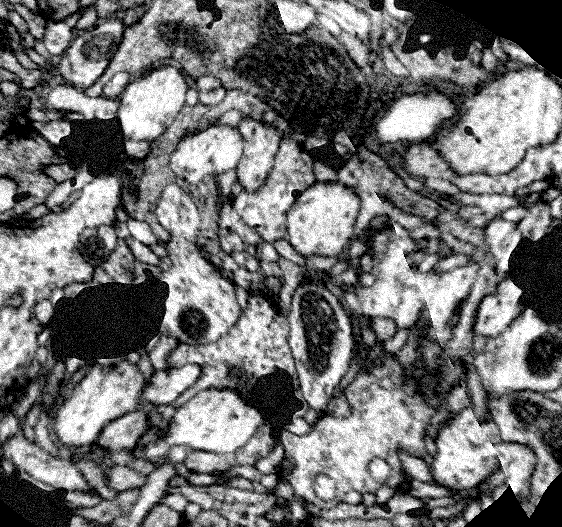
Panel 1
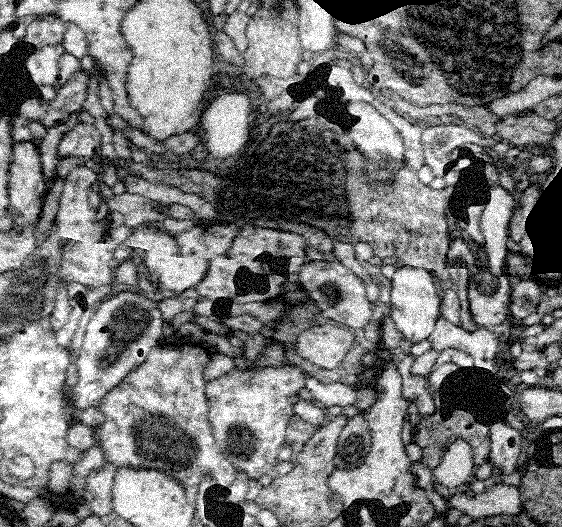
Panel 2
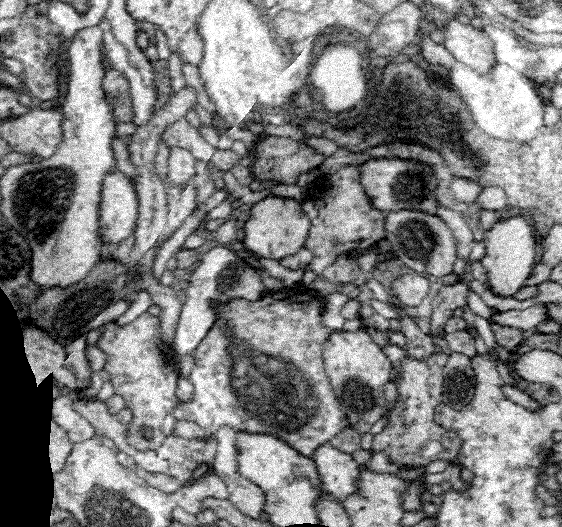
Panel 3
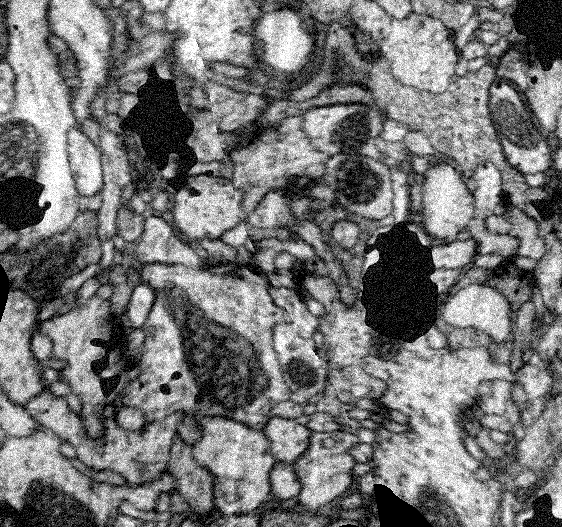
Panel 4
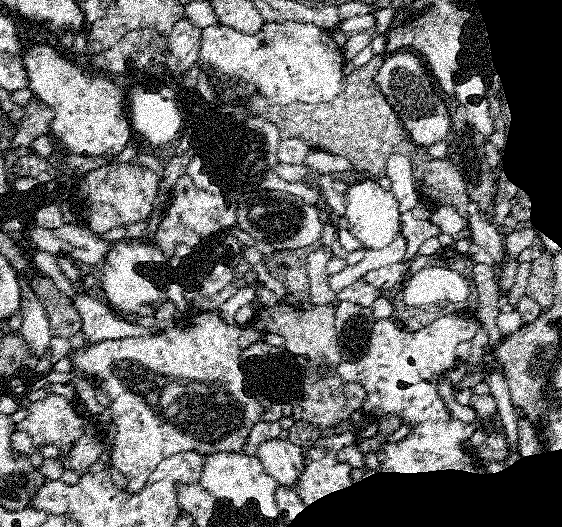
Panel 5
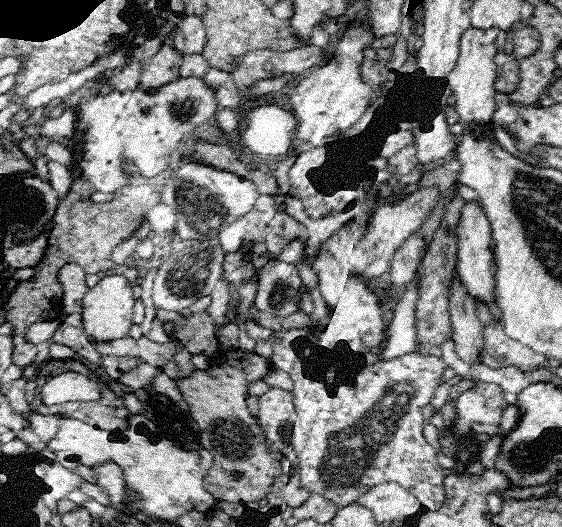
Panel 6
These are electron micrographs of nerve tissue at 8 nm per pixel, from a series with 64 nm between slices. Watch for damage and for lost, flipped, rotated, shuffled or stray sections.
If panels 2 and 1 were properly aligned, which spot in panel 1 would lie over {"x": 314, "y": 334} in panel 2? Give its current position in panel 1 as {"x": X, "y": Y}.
{"x": 191, "y": 209}

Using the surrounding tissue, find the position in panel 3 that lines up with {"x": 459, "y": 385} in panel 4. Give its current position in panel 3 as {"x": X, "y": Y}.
{"x": 530, "y": 435}

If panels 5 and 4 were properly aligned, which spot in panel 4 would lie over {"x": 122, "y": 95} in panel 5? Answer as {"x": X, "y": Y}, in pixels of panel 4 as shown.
{"x": 259, "y": 18}

